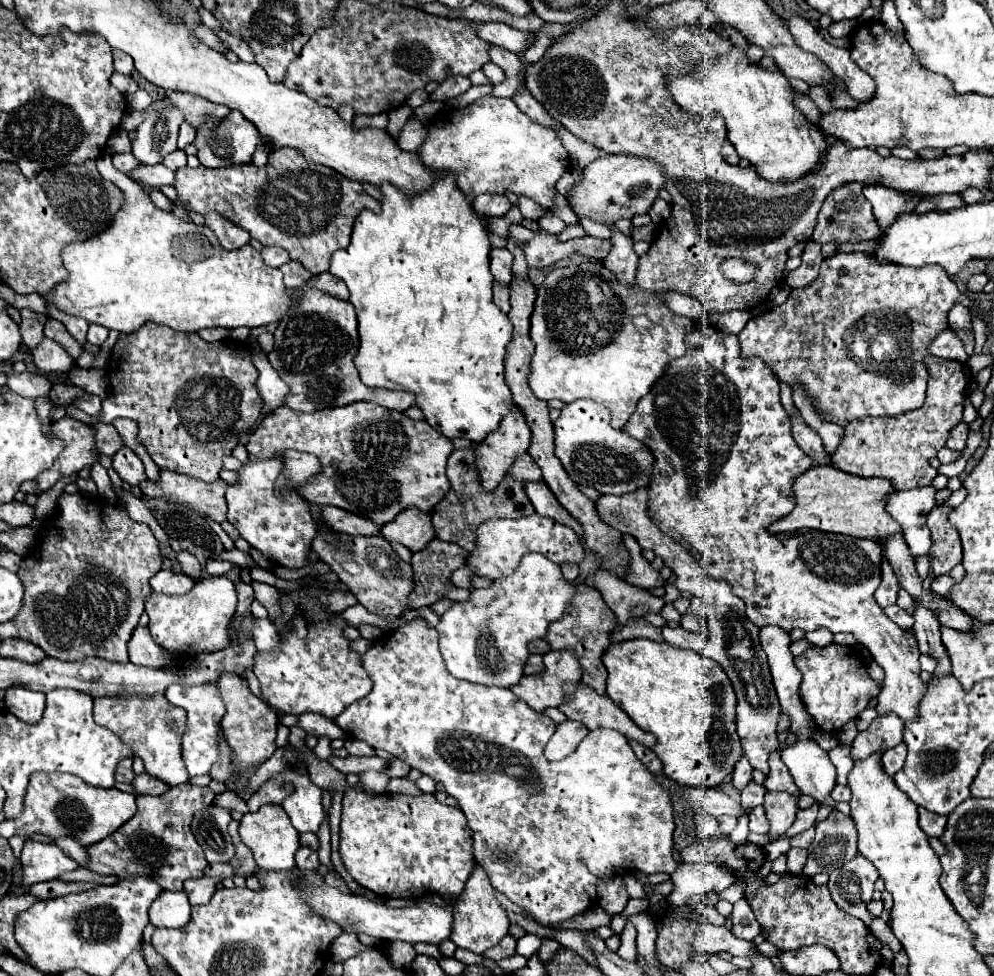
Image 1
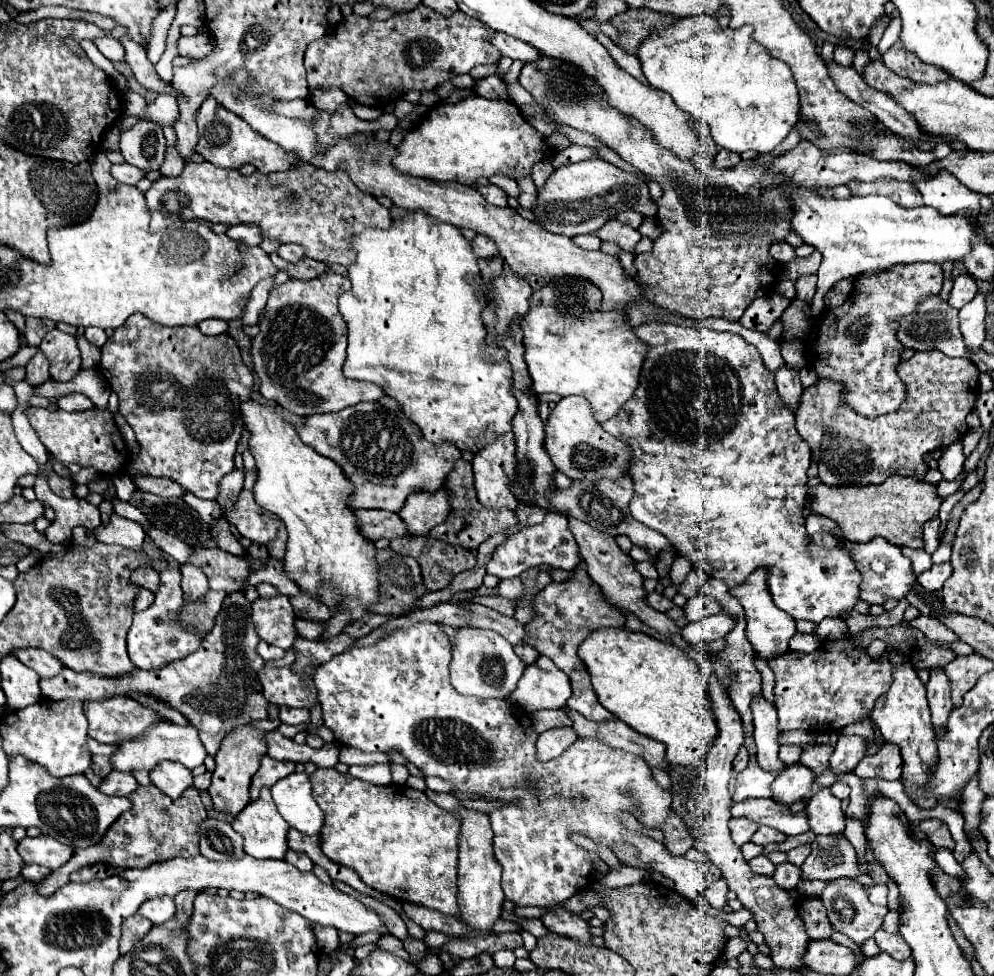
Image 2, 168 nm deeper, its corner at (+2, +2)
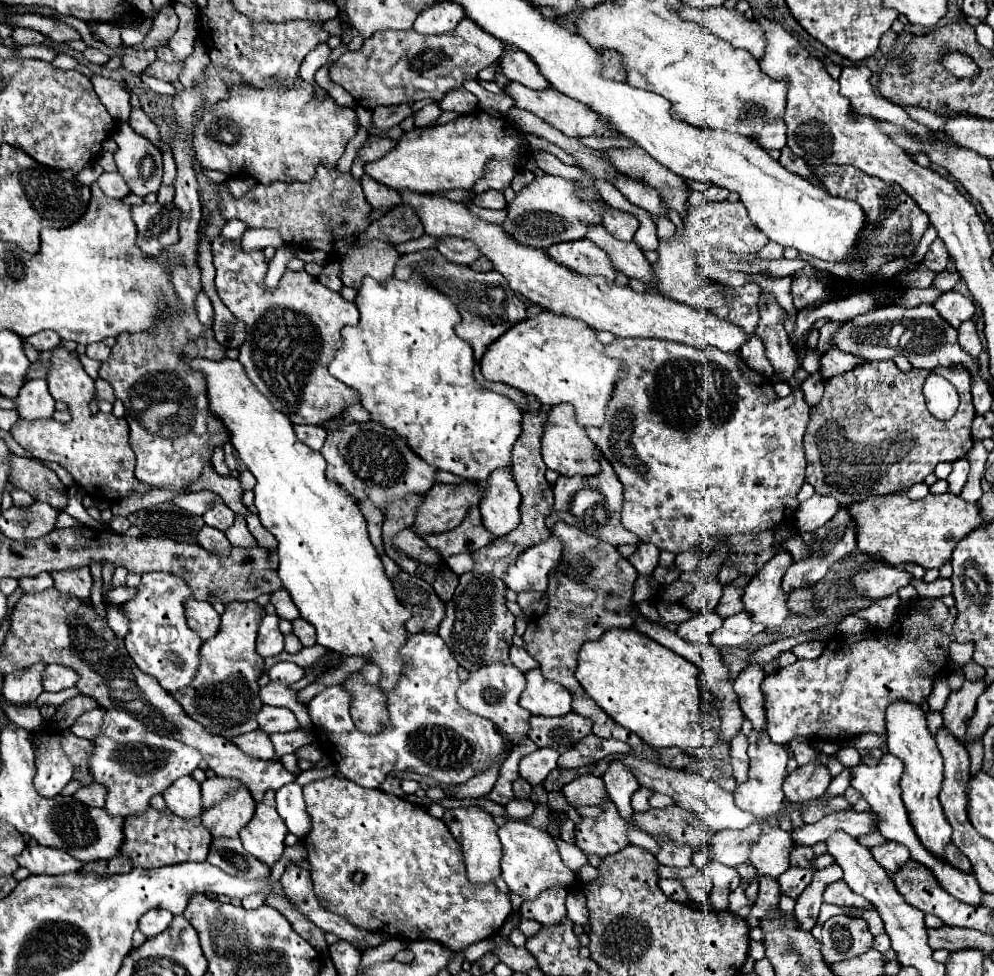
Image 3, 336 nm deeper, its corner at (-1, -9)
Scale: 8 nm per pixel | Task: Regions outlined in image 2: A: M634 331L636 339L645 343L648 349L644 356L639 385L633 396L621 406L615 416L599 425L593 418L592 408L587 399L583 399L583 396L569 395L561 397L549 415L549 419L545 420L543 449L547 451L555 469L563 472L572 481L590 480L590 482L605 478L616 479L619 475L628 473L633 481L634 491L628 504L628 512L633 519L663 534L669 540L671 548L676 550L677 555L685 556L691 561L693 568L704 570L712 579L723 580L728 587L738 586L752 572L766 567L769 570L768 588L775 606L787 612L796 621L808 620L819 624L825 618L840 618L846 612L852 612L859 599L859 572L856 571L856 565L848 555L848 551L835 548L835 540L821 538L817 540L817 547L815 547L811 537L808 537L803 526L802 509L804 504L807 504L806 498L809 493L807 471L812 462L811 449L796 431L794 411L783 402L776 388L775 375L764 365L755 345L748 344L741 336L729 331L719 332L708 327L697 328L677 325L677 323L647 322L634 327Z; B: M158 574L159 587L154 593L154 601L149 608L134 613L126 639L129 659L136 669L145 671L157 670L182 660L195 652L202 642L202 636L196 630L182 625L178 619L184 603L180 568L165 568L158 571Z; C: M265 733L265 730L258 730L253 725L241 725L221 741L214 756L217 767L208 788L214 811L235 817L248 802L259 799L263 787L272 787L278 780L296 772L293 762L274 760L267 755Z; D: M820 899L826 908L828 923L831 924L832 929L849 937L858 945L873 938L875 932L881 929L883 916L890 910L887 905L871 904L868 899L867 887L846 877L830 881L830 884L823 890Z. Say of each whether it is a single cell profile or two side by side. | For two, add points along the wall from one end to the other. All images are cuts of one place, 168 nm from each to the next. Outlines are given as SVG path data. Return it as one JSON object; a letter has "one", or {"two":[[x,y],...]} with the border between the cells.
{"A":{"two":[[599,425],[608,433],[620,439],[630,449],[628,472]]},"B":"one","C":{"two":[[266,755],[260,760],[260,764],[251,777],[249,785],[250,800]]},"D":"one"}

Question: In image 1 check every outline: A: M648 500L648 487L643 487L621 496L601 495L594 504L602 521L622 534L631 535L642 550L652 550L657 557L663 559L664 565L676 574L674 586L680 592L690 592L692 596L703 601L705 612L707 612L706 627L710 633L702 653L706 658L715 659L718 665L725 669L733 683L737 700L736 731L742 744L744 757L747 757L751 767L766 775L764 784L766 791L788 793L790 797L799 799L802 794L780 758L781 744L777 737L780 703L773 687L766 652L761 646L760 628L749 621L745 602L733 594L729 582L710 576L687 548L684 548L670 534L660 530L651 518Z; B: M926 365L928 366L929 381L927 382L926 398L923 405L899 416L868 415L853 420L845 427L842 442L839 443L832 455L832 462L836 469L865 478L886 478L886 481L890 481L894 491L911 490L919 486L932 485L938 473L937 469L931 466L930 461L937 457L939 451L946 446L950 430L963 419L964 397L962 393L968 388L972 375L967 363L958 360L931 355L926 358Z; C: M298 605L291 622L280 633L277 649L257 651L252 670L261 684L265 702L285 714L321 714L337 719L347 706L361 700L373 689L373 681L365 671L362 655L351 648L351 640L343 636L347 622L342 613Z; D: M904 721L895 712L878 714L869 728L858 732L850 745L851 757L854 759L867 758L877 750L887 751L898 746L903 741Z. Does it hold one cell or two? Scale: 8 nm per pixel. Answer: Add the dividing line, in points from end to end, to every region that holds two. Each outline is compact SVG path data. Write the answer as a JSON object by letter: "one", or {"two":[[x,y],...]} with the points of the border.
{"A":{"two":[[779,751],[777,750],[767,760],[769,768],[767,775]]},"B":"one","C":"one","D":"one"}

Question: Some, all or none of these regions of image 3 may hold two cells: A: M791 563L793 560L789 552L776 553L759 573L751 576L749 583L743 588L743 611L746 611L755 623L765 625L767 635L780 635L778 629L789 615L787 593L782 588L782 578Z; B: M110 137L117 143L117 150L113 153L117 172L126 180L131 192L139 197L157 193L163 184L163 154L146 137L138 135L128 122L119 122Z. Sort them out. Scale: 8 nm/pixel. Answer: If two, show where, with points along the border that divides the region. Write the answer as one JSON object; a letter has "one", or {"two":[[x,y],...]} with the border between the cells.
{"A":"one","B":"one"}

